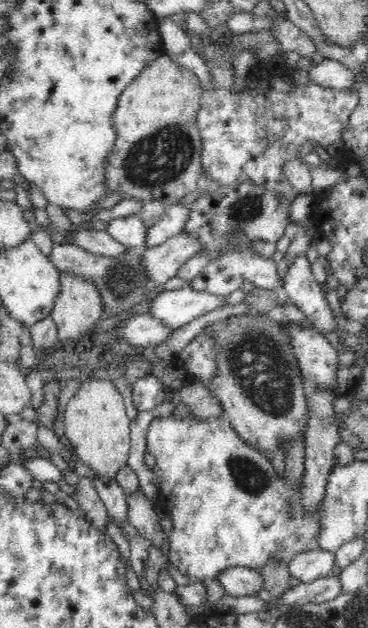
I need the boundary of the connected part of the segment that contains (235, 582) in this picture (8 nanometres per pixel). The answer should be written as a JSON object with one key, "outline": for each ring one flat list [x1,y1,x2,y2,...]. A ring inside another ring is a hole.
{"outline":[[231,567,220,573,217,579,226,594,233,597,264,595,265,583,258,571,243,567]]}

